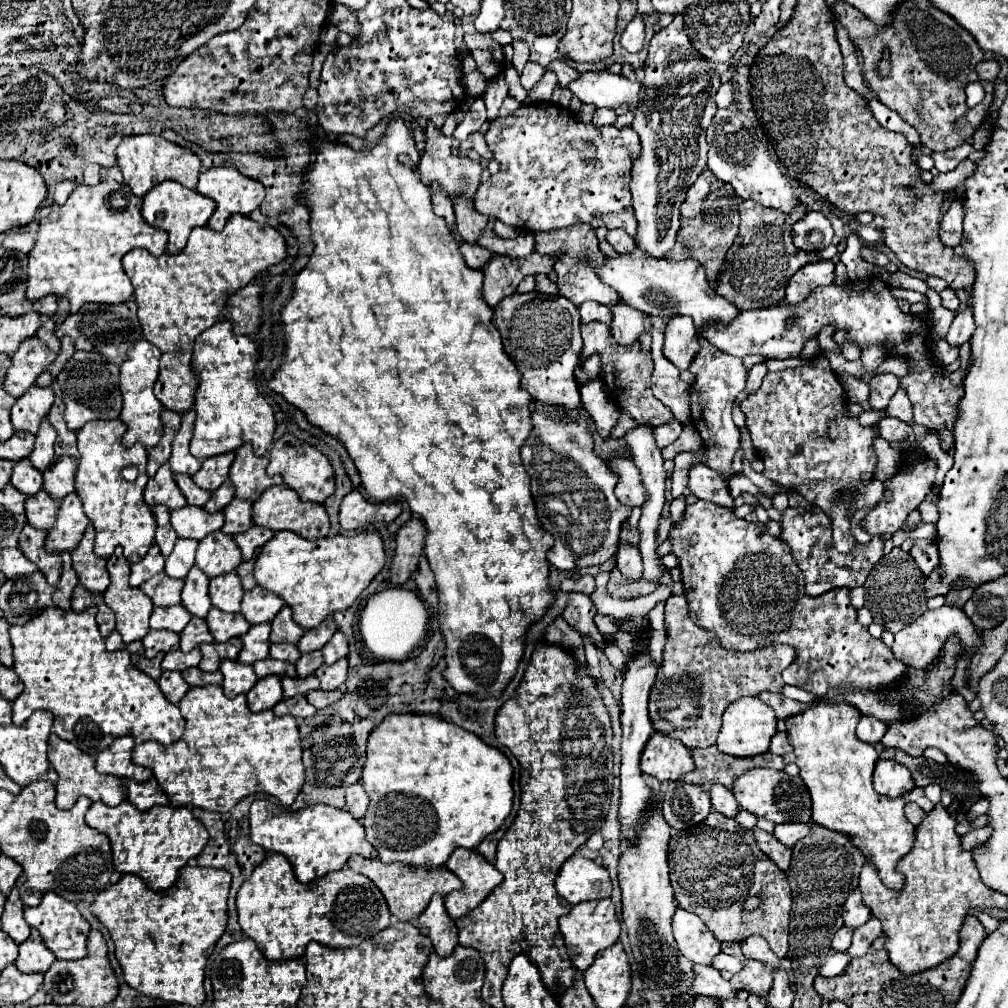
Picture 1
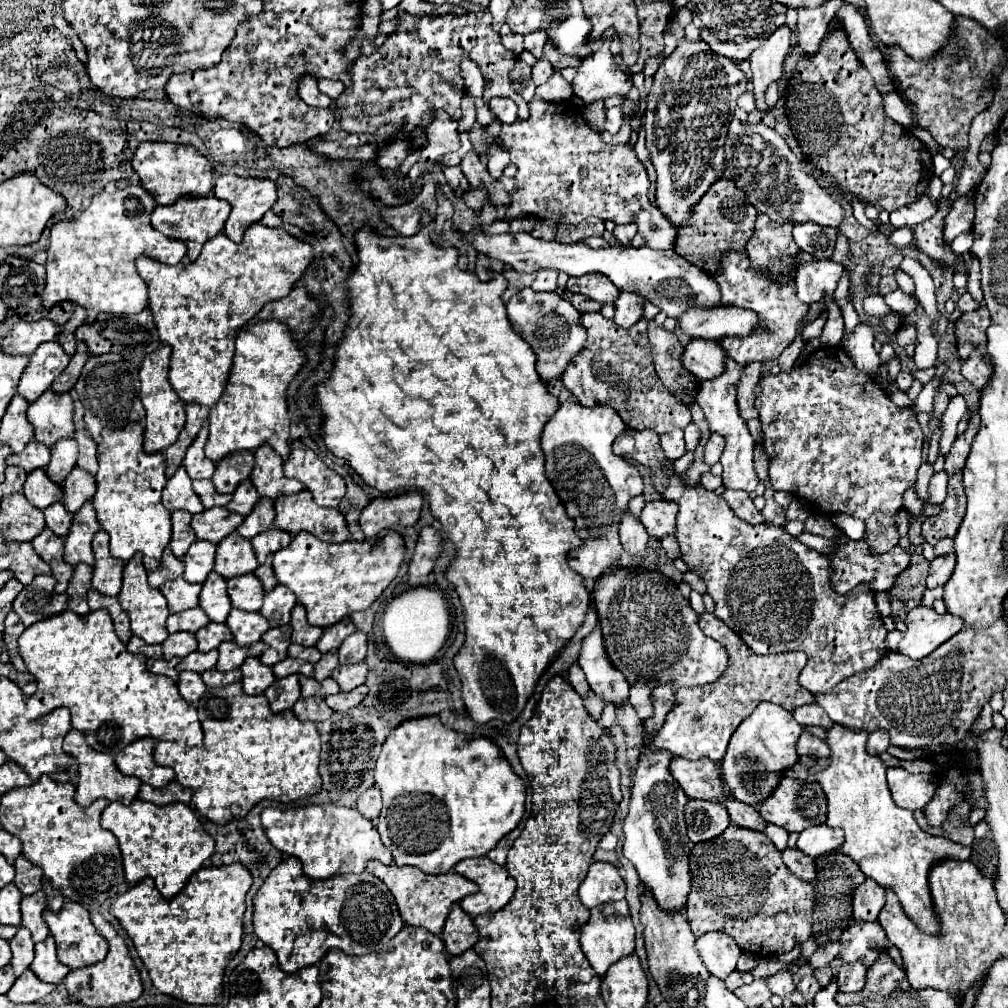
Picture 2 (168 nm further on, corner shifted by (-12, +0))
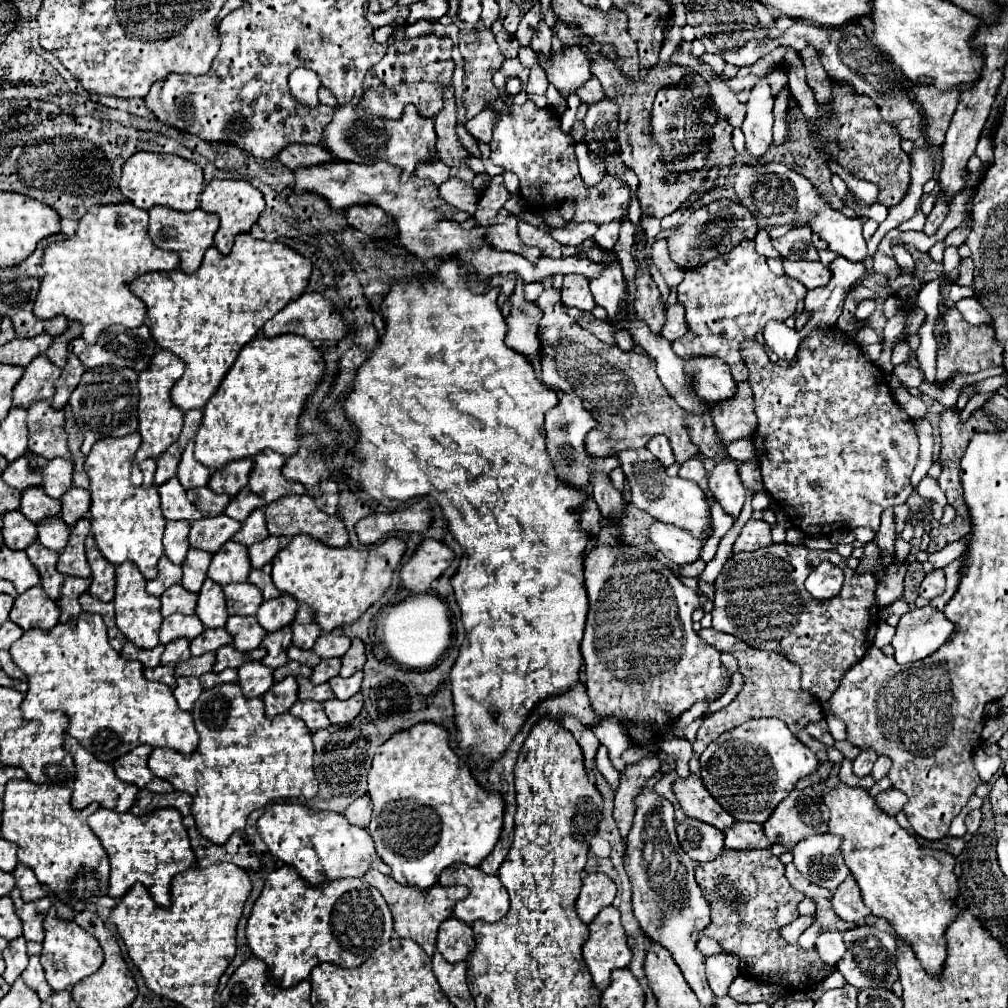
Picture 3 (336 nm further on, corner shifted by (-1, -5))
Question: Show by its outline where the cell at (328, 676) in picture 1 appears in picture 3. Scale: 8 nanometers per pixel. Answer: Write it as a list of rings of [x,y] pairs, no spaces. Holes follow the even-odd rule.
[[[362,671],[354,673],[348,679],[344,679],[344,677],[332,677],[328,681],[328,685],[332,687],[332,691],[334,691],[334,695],[338,699],[350,699],[354,693],[360,691],[360,683],[362,683]]]

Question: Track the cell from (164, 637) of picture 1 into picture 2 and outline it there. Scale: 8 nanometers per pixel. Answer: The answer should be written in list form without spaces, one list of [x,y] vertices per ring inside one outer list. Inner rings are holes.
[[[191,632],[169,634],[169,638],[163,642],[163,658],[167,660],[171,660],[173,656],[183,658],[195,650],[197,650],[197,640],[195,640],[195,634]]]

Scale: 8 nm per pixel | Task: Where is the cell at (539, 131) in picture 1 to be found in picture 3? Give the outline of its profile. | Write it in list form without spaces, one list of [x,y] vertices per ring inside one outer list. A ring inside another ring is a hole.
[[[526,101],[524,105],[510,105],[508,113],[500,115],[490,149],[490,161],[494,165],[500,165],[518,175],[518,195],[534,211],[542,211],[544,205],[560,205],[566,199],[572,201],[576,209],[576,223],[590,221],[602,225],[614,219],[622,221],[628,215],[630,187],[610,173],[606,173],[594,187],[584,185],[578,173],[574,145],[566,143],[566,133],[560,129],[560,119],[546,107],[540,109],[532,101]]]

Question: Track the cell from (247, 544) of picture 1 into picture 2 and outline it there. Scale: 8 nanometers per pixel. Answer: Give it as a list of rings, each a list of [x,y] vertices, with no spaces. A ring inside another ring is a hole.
[[[269,528],[267,532],[255,536],[251,542],[253,542],[259,564],[263,564],[269,554],[285,548],[291,542],[291,534],[287,534],[287,532],[279,530],[279,528]]]

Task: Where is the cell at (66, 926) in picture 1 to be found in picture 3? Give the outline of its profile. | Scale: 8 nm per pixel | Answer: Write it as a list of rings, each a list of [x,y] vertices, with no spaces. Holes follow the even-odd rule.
[[[48,911],[44,919],[44,941],[42,941],[42,967],[46,971],[46,981],[54,991],[62,989],[72,989],[72,985],[88,975],[92,975],[100,965],[102,965],[104,953],[100,943],[80,929],[74,921],[62,921],[54,915],[54,911]]]

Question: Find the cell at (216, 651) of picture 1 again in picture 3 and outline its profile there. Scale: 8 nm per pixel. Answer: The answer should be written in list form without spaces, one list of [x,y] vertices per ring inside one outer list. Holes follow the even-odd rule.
[[[224,645],[216,651],[216,663],[212,667],[214,673],[222,673],[224,669],[228,667],[234,667],[238,669],[240,665],[248,663],[248,661],[260,661],[264,657],[264,649],[254,649],[254,651],[248,651],[248,653],[242,653],[242,651],[236,651],[232,645]]]

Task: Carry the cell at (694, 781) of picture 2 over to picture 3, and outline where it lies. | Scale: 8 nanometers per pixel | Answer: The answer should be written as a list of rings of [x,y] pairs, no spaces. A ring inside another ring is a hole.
[[[690,773],[688,777],[678,777],[672,785],[672,791],[676,795],[678,805],[688,817],[700,819],[704,823],[710,823],[718,827],[720,831],[734,823],[734,819],[716,803],[716,799],[708,793],[704,787],[700,775]]]

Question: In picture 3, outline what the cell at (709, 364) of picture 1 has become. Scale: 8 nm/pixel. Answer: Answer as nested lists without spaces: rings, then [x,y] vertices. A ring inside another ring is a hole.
[[[726,455],[722,461],[718,461],[708,479],[708,487],[726,513],[730,513],[732,517],[740,515],[746,499],[746,487],[738,475],[736,459]]]

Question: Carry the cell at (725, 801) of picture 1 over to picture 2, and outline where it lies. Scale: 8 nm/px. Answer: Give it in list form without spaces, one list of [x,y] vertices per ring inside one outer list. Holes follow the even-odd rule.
[[[727,798],[723,802],[723,806],[727,808],[729,816],[731,816],[731,822],[739,828],[749,828],[749,830],[757,830],[757,832],[763,832],[767,822],[759,816],[759,812],[753,808],[753,806],[747,806],[743,802],[737,802],[735,798]]]

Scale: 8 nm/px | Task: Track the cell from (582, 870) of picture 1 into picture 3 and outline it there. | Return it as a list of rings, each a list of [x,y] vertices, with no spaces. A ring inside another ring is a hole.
[[[588,873],[582,881],[582,891],[576,899],[576,911],[578,917],[584,923],[590,923],[600,909],[612,905],[616,895],[614,881],[604,873]]]

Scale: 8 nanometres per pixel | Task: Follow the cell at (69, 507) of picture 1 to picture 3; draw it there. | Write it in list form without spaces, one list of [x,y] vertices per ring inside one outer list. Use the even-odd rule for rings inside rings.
[[[82,517],[72,525],[70,529],[70,539],[66,549],[58,557],[56,569],[64,575],[74,575],[74,577],[90,577],[90,565],[86,561],[84,553],[84,539],[90,533],[90,519]]]

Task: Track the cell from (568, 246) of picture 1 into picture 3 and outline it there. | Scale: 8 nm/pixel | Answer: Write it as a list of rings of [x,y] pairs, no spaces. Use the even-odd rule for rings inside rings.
[[[564,277],[562,303],[566,307],[578,307],[582,311],[592,311],[596,307],[596,301],[588,287],[588,279],[586,277]]]

